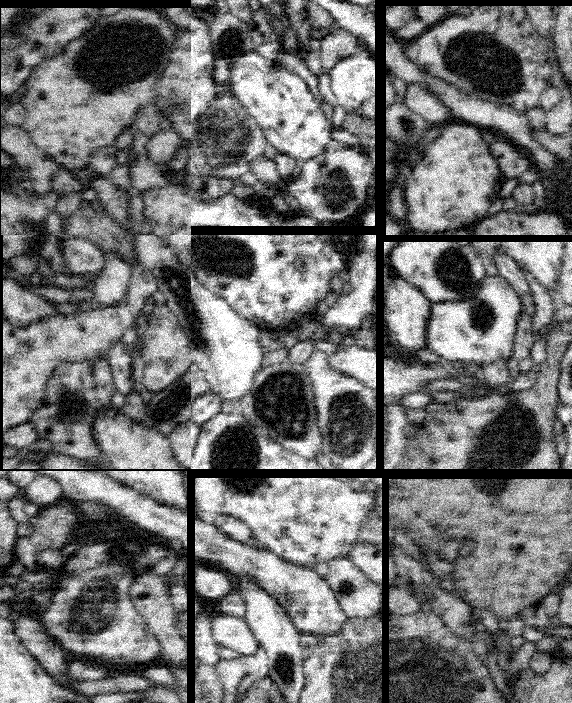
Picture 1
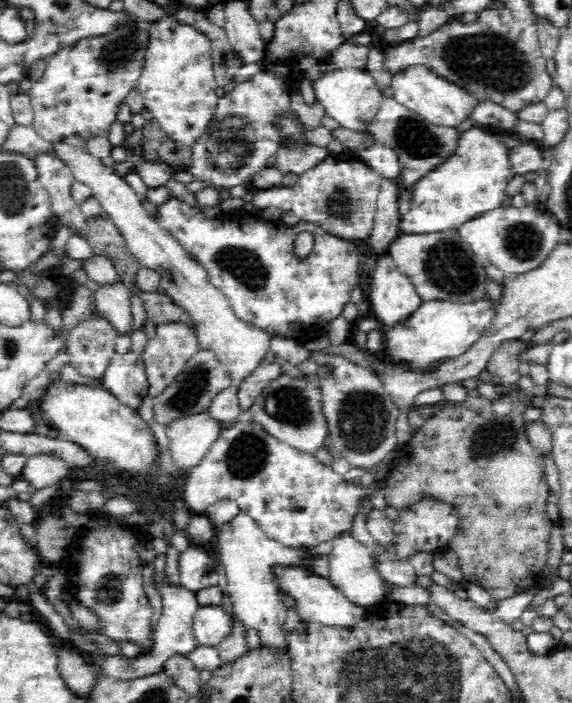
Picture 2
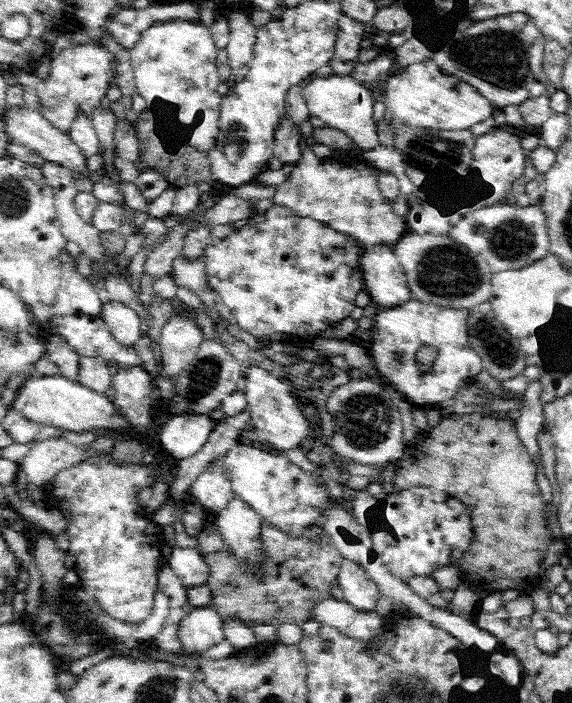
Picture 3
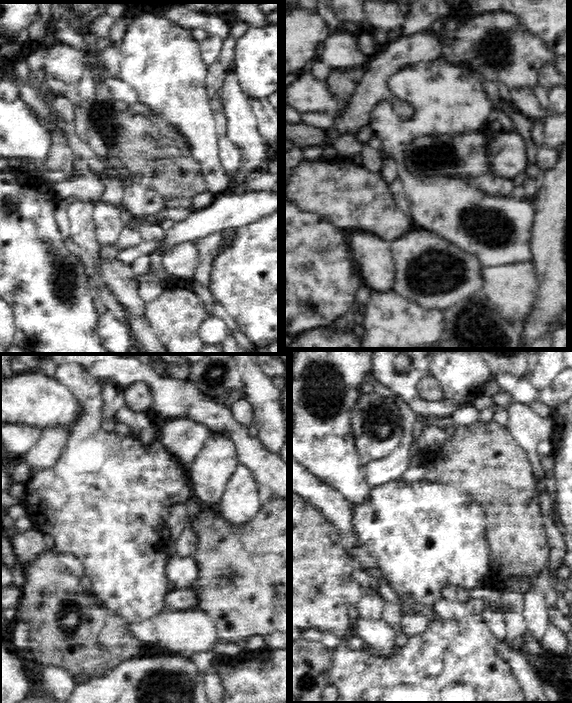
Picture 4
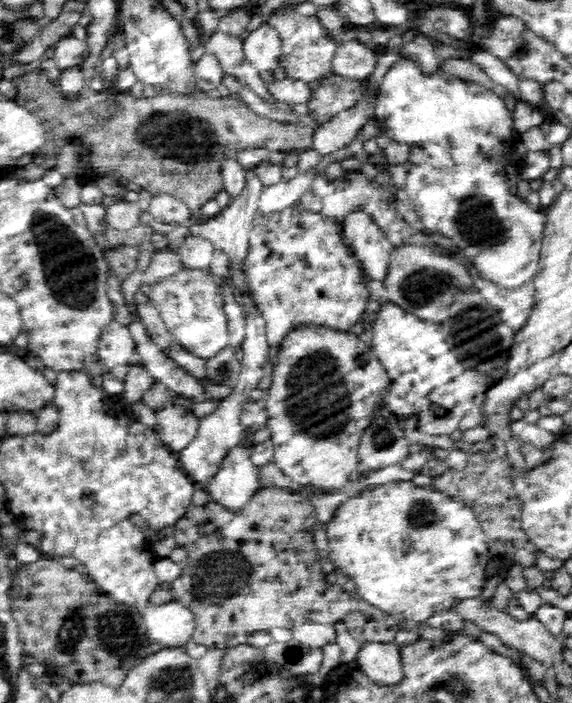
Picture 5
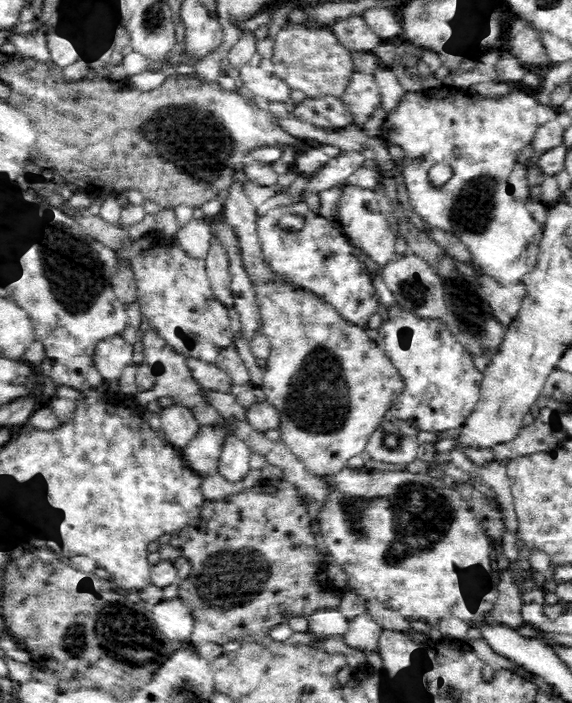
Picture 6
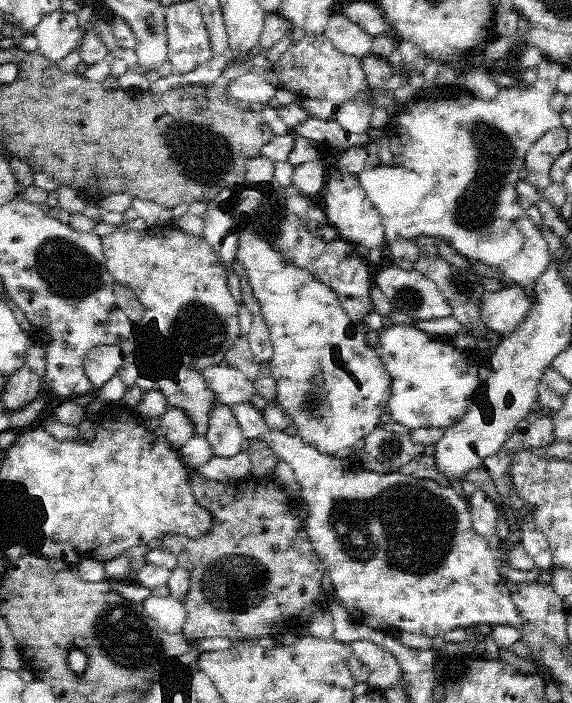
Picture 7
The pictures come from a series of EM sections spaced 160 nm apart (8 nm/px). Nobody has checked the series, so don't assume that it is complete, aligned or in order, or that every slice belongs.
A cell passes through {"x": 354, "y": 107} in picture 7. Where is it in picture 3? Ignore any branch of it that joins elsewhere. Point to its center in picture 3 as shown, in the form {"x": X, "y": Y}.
{"x": 350, "y": 33}

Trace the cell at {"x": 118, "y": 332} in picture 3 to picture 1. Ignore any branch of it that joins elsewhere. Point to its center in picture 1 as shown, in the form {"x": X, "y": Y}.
{"x": 110, "y": 285}

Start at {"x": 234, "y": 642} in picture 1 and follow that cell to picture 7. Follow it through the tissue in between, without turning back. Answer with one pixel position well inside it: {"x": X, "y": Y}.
{"x": 168, "y": 613}

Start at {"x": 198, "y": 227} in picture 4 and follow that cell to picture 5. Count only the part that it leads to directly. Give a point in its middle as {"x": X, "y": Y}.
{"x": 282, "y": 196}

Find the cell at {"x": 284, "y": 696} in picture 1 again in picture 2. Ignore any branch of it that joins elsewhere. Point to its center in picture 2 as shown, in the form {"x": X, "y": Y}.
{"x": 248, "y": 555}

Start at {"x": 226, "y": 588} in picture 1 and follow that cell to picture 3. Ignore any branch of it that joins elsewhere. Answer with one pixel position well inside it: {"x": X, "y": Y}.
{"x": 188, "y": 564}

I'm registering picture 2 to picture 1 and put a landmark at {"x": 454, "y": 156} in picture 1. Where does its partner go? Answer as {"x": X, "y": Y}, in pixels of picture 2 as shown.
{"x": 453, "y": 156}

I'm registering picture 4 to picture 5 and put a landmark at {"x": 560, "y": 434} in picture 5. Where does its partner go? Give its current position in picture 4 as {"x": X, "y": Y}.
{"x": 566, "y": 426}

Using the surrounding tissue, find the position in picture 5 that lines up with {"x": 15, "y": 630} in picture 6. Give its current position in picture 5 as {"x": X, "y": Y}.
{"x": 13, "y": 635}

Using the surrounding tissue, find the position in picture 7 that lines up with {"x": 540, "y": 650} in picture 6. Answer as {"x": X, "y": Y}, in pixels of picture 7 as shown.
{"x": 543, "y": 648}

